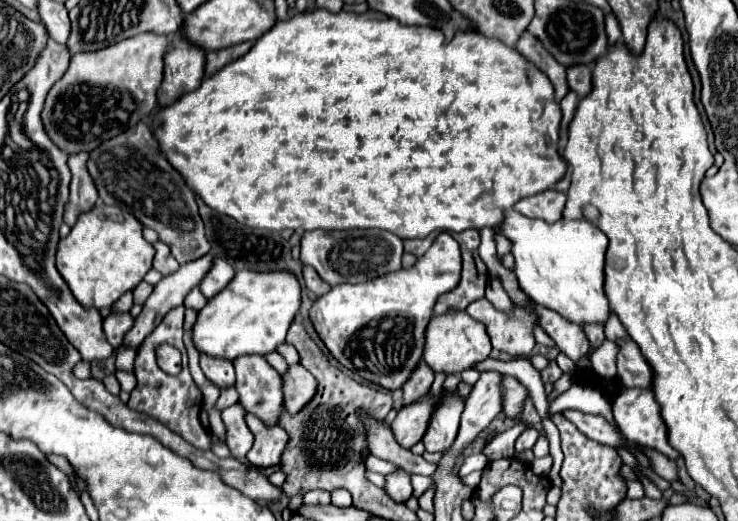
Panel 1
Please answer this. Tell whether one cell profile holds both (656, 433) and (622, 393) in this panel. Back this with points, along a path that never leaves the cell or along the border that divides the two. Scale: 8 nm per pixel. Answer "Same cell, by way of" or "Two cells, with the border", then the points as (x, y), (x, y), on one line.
Same cell, by way of (627, 420)

